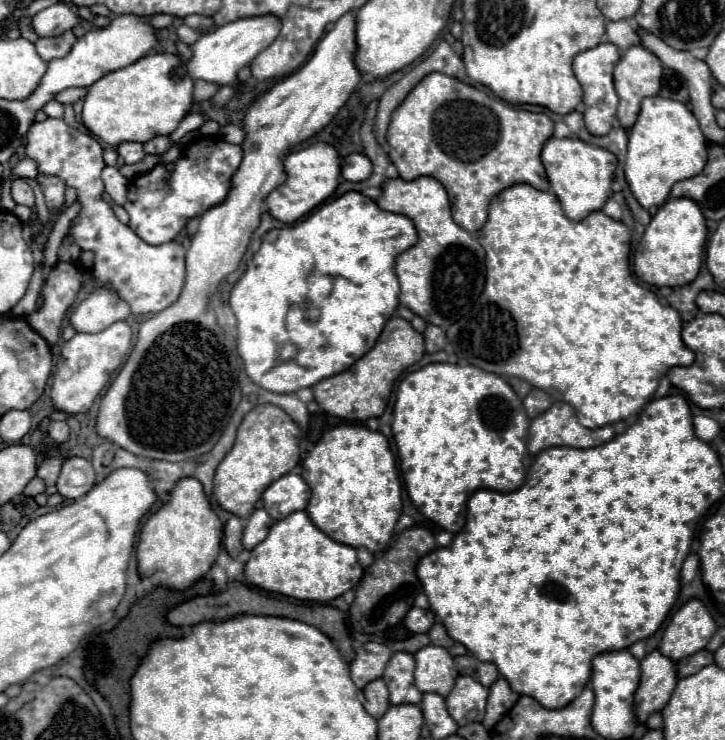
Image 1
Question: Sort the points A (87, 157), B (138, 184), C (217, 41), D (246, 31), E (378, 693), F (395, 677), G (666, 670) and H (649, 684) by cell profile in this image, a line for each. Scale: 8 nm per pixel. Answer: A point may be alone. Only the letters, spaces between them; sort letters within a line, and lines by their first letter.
A
B
C D
E
F
G H

